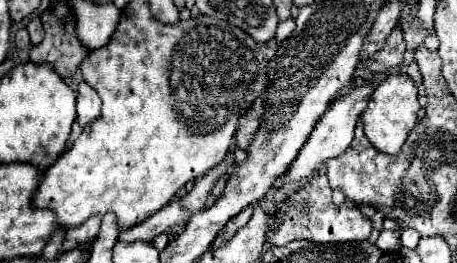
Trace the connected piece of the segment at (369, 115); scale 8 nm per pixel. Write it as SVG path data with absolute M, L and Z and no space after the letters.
M393 74L375 88L367 110L361 114L365 136L379 152L397 154L405 138L409 136L411 128L417 124L417 110L419 110L419 100L417 100L417 86L413 84L413 80L407 74Z

